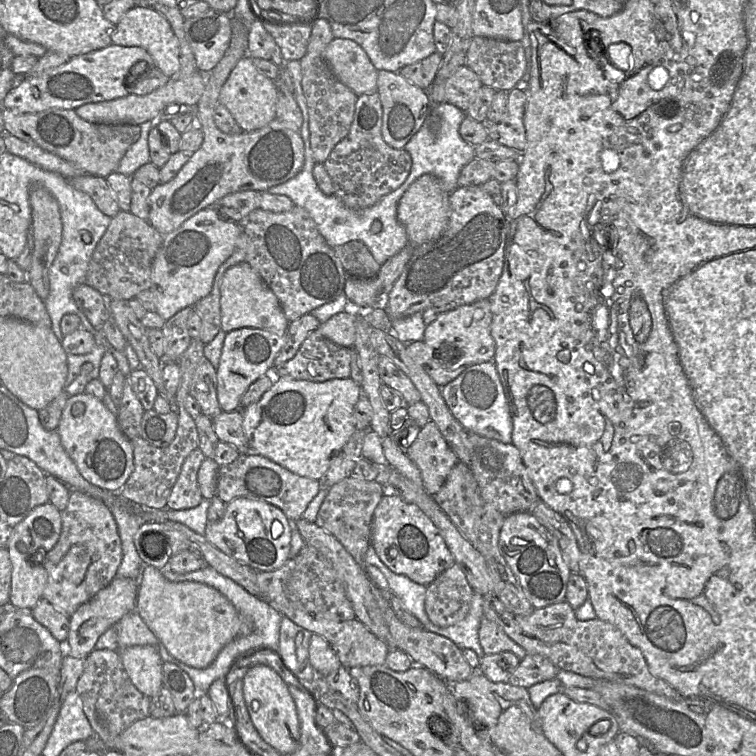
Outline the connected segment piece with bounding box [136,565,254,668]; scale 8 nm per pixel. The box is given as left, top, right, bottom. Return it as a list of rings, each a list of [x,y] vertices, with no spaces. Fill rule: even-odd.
[[[143,565],[139,577],[136,611],[173,657],[194,668],[209,666],[226,644],[254,629],[253,620],[241,616],[215,588],[195,581],[169,581],[151,565]]]

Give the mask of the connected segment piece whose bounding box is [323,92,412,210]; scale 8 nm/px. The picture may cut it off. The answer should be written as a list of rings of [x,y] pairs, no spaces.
[[[377,92],[357,96],[349,133],[323,162],[334,186],[334,195],[353,210],[376,204],[408,177],[412,158],[405,149],[389,146],[382,137],[382,106]]]

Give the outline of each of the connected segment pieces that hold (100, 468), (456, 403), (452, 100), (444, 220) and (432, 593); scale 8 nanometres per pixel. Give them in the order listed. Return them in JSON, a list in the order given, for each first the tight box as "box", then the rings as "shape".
[{"box":[57,393,133,493],"shape":[[[81,393],[70,396],[57,428],[61,444],[80,474],[91,484],[119,493],[133,471],[133,450],[121,431],[117,417],[102,400]]]},{"box":[441,362,512,444],"shape":[[[494,362],[471,365],[456,379],[441,387],[443,399],[453,416],[468,431],[504,444],[512,443],[512,416]]]},{"box":[425,65,483,112],"shape":[[[466,65],[458,68],[444,84],[432,83],[425,90],[431,103],[448,103],[465,112],[483,86],[478,76]]]},{"box":[397,174,450,248],"shape":[[[424,174],[418,177],[400,198],[397,219],[405,227],[408,243],[414,248],[439,238],[446,229],[450,216],[449,194],[442,189],[440,181],[434,175]]]},{"box":[425,562,474,627],"shape":[[[456,562],[426,587],[425,611],[434,625],[448,627],[466,617],[474,590]]]}]

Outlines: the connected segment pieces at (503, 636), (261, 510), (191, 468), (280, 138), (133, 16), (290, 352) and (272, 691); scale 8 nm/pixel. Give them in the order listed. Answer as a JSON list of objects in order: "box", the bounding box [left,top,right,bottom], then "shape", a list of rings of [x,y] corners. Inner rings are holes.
[{"box":[478,617,527,660],"shape":[[[483,617],[478,631],[480,645],[485,654],[512,652],[522,660],[527,652],[513,641],[495,622]]]},{"box":[204,497,292,571],"shape":[[[239,497],[226,504],[225,512],[219,520],[207,522],[204,536],[217,549],[238,562],[247,564],[258,571],[273,571],[283,566],[290,557],[292,522],[276,506],[264,501]],[[275,519],[280,521],[284,527],[279,537],[273,537],[271,532],[271,525]]]},{"box":[166,448,206,509],"shape":[[[199,448],[186,457],[167,500],[166,509],[191,509],[202,502],[204,498],[199,490],[197,474],[204,459],[206,458]]]},{"box":[148,16,304,235],"shape":[[[231,16],[230,45],[219,63],[206,75],[204,93],[194,108],[202,125],[203,143],[172,180],[160,183],[150,195],[148,222],[162,235],[177,229],[191,216],[228,194],[246,190],[267,191],[293,178],[304,166],[304,142],[300,133],[277,119],[263,128],[238,135],[225,134],[216,126],[214,112],[221,88],[239,60],[246,55],[248,28]]]},{"box":[112,6,180,78],"shape":[[[134,6],[116,24],[112,44],[123,47],[140,47],[153,58],[156,67],[167,77],[176,78],[180,70],[180,47],[169,22],[151,7]]]},{"box":[273,313,321,369],"shape":[[[312,313],[305,314],[290,322],[286,332],[286,344],[275,358],[273,369],[292,359],[307,336],[318,329],[320,325],[321,323]]]},{"box":[243,666,300,755],"shape":[[[253,666],[243,678],[243,696],[252,722],[264,741],[281,755],[294,753],[299,747],[300,725],[295,702],[282,678],[268,666]]]}]

